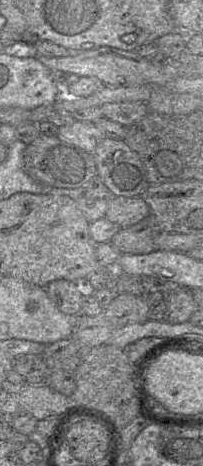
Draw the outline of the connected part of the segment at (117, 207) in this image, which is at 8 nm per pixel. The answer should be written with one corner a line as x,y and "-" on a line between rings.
142,196
110,197
105,218
126,228
139,223
150,215
150,208

